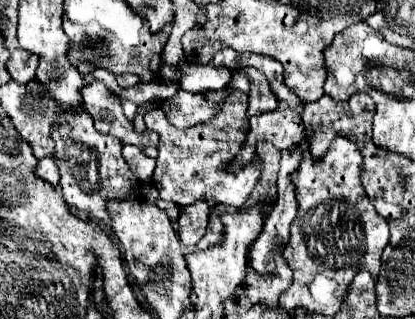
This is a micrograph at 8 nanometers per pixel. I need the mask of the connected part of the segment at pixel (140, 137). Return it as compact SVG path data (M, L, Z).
M95 80L81 94L83 94L83 108L93 116L95 128L99 132L111 132L123 144L133 144L139 148L157 146L157 134L149 130L137 134L133 120L129 120L123 114L119 98L111 94L101 80Z

